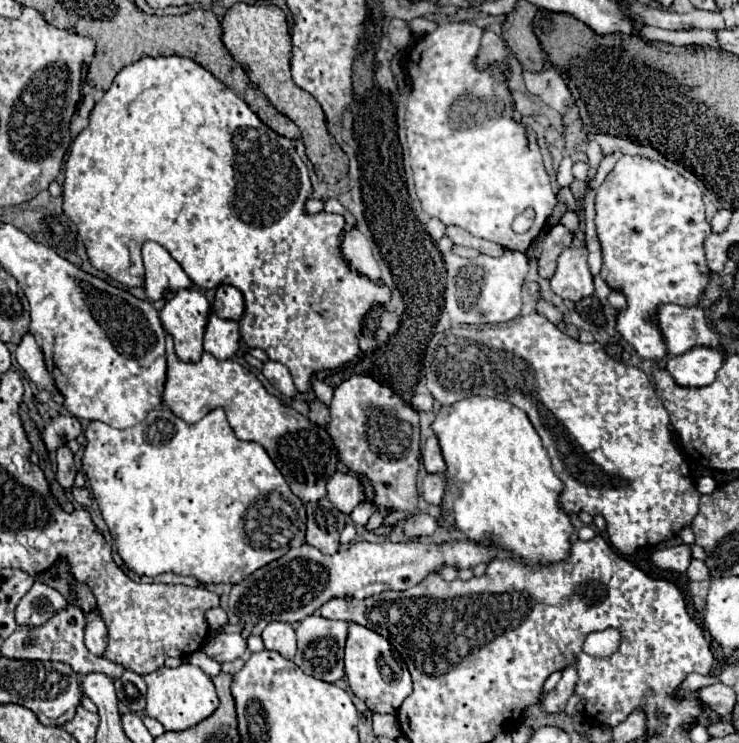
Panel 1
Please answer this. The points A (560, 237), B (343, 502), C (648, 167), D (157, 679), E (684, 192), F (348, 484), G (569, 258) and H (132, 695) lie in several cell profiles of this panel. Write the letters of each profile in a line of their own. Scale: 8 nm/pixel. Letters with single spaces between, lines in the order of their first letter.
A
B F
C E
D
G
H

